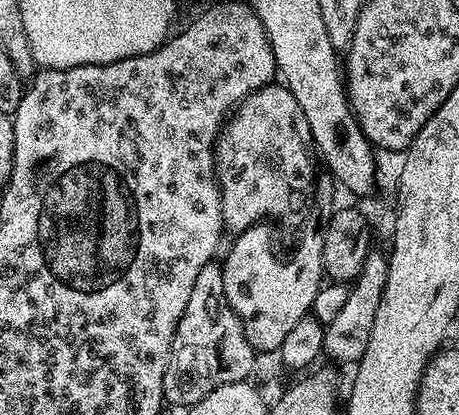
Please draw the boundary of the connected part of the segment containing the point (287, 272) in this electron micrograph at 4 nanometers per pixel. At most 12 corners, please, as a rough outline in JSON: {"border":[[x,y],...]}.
{"border":[[331,178],[285,259],[264,221],[222,259],[224,300],[258,353],[279,352],[325,282]]}

